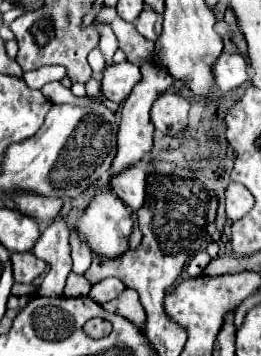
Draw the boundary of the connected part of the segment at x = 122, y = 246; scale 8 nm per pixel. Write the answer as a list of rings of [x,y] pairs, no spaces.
[[[110,185],[94,191],[94,197],[90,199],[88,207],[78,215],[78,223],[76,223],[76,231],[86,237],[86,243],[90,245],[92,253],[106,259],[116,259],[124,255],[124,251],[128,251],[128,239],[130,239],[132,227],[134,227],[134,221],[130,217],[128,207],[120,201],[120,197],[114,193]]]

